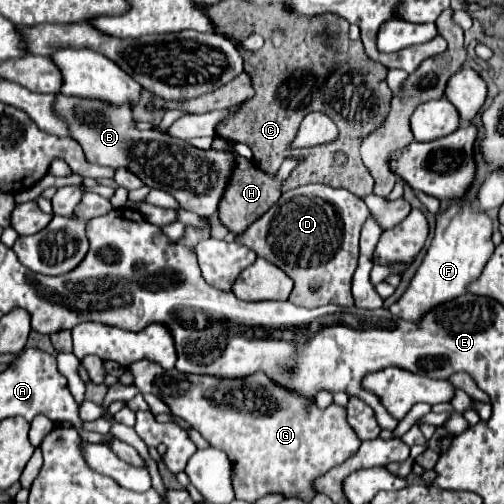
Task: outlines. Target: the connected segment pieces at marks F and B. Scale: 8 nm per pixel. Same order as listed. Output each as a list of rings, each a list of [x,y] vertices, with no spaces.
[[[455,201],[451,203],[443,213],[437,215],[437,227],[435,237],[431,241],[431,247],[417,269],[409,289],[403,293],[399,301],[395,301],[389,311],[393,315],[399,315],[407,321],[417,323],[425,311],[431,307],[437,307],[439,303],[451,301],[463,293],[467,293],[467,285],[481,275],[485,263],[493,255],[493,241],[491,241],[491,221],[485,211],[479,209],[473,201]]]
[[[57,91],[57,111],[65,115],[65,123],[69,123],[69,137],[83,147],[91,163],[113,169],[125,167],[147,187],[171,193],[183,209],[197,215],[209,217],[217,211],[223,187],[235,167],[233,155],[213,149],[195,149],[191,143],[163,135],[157,129],[139,131],[131,119],[129,103],[125,103],[125,107],[111,107],[109,103],[99,103],[99,99],[75,99]]]

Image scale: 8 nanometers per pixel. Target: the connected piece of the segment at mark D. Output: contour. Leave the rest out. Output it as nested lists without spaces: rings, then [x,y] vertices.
[[[301,185],[281,195],[281,199],[259,219],[255,219],[235,241],[253,249],[259,257],[275,263],[293,281],[291,301],[299,307],[321,307],[327,303],[353,305],[351,279],[359,257],[359,231],[369,209],[363,199],[345,189],[327,185]]]

